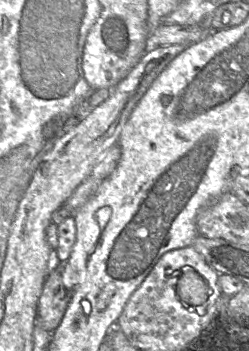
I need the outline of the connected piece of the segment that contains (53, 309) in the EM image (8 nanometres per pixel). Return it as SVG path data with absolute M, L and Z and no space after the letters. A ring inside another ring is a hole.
M62 266L52 268L37 306L36 324L50 333L60 324L71 298L63 282Z

